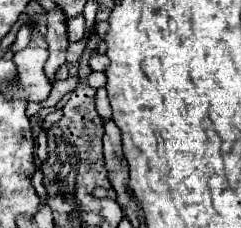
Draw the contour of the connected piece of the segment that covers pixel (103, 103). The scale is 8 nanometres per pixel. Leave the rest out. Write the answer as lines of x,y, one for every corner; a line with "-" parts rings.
99,88
99,90
97,90
97,112
99,112
99,116
101,116
103,120
111,116
111,106
109,106
109,98
107,98
105,88

